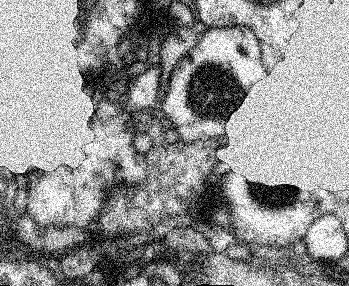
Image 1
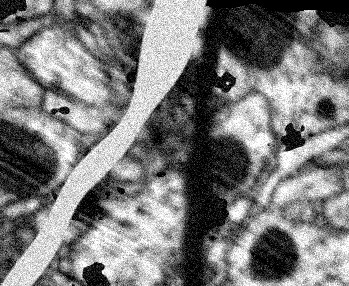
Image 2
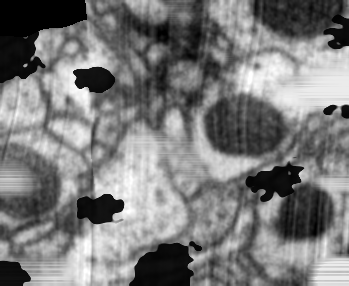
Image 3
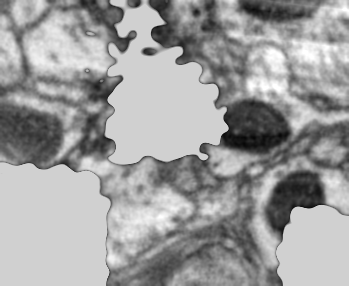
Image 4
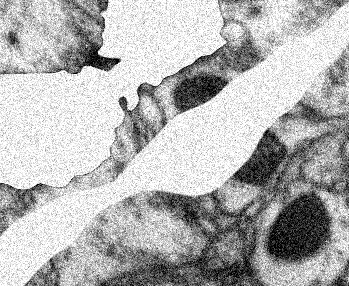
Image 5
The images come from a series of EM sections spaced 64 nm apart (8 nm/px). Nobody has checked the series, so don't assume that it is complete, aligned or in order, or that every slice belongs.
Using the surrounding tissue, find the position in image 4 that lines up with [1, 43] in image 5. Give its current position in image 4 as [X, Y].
[43, 63]

